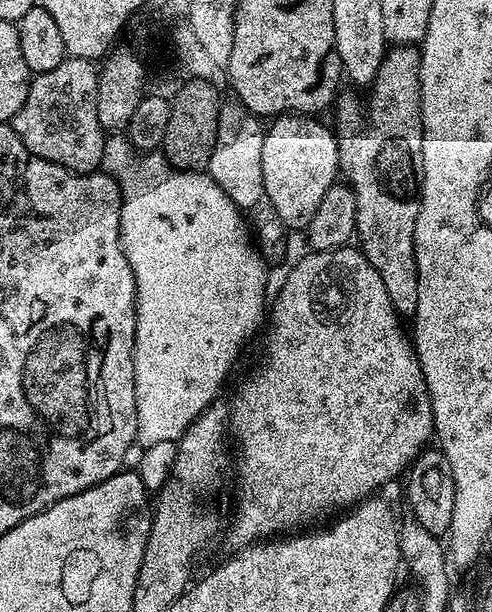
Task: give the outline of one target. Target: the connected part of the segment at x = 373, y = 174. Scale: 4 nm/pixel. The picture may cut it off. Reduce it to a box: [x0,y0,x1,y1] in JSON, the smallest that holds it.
[333,46,422,318]

